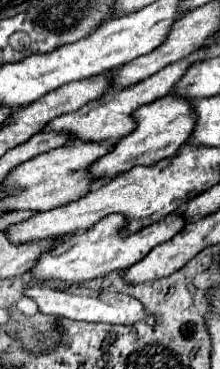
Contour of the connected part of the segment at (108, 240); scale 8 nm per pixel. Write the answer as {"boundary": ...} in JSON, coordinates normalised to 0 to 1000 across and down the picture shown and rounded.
{"boundary":[[[791,575],[791,580],[764,580],[755,591],[736,591],[727,602],[700,602],[691,612],[664,612],[655,623],[627,623],[627,629],[582,634],[582,640],[545,640],[555,618],[573,612],[573,591],[555,580],[500,580],[473,596],[455,596],[436,612],[400,618],[391,629],[327,634],[282,661],[264,661],[245,678],[191,688],[164,726],[155,726],[164,759],[173,764],[282,759],[309,775],[327,775],[345,764],[373,770],[391,759],[473,748],[509,732],[573,732],[573,726],[609,721],[618,710],[636,710],[691,672],[791,645],[791,634],[818,629],[845,612],[845,602],[855,596],[827,580]]]}

